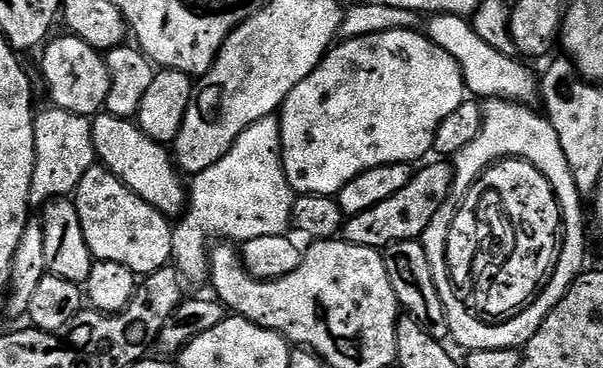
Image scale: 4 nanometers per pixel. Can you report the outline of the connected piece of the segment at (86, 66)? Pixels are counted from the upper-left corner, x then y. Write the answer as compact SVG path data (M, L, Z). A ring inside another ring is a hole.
M53 37L43 47L44 55L40 58L40 74L52 97L51 105L66 112L95 116L107 107L110 96L110 72L105 55L80 38L63 37Z

